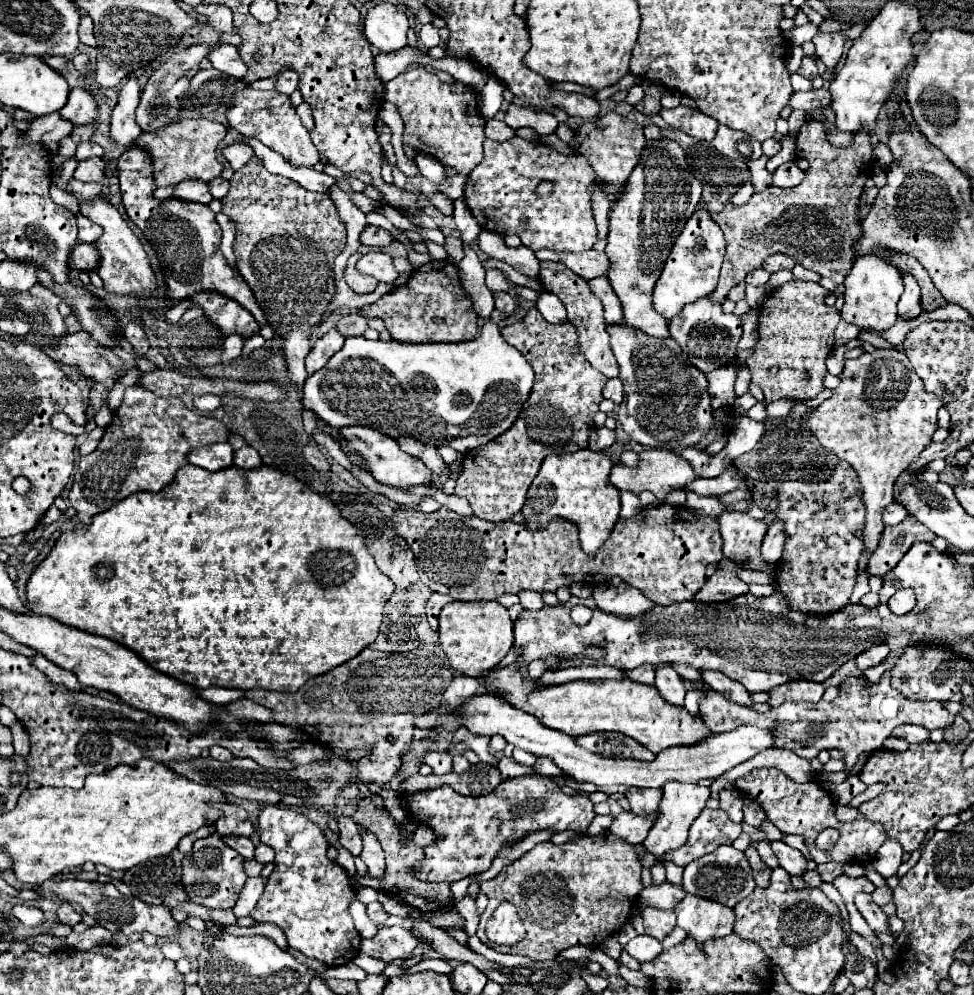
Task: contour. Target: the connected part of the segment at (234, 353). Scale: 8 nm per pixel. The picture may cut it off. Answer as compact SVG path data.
M234 333L234 335L228 335L226 341L224 341L224 353L220 357L220 361L224 365L228 365L232 359L236 359L240 353L242 353L242 347L244 347L244 337L240 333Z

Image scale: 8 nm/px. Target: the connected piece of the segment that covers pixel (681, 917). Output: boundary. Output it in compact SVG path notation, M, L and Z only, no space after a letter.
M686 893L686 897L676 907L678 927L682 927L696 945L704 945L708 939L726 937L734 927L734 913L718 901L708 901Z

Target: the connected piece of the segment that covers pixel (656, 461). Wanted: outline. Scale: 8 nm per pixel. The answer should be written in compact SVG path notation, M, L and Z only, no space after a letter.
M650 449L650 451L642 451L640 453L640 467L638 469L630 469L622 463L614 465L610 481L620 489L626 491L630 489L632 493L640 493L644 489L652 491L660 501L664 501L664 497L672 491L676 491L676 487L684 487L690 481L696 481L696 471L692 471L692 465L688 465L688 461L684 461L684 457L680 453L674 451L662 451L662 449Z

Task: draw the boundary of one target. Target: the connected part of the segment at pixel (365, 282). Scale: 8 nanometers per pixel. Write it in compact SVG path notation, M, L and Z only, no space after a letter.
M354 253L350 259L348 259L348 265L346 265L346 271L344 271L344 279L346 283L350 285L352 291L356 291L358 295L364 295L364 293L372 293L378 285L378 281L374 277L368 277L360 271L356 271L356 261L362 257L362 253Z

